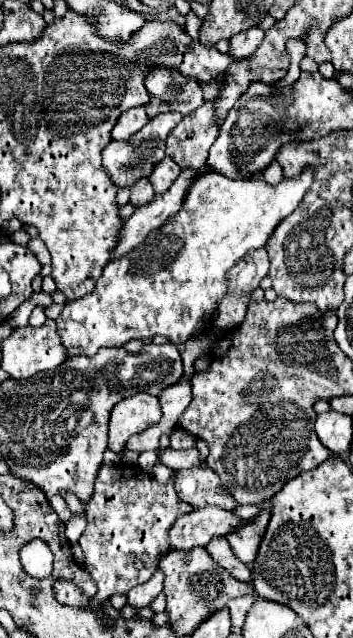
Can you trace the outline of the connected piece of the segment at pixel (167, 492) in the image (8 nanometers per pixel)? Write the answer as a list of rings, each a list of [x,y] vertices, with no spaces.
[[[117,463],[117,465],[108,466],[102,464],[94,483],[93,495],[85,505],[88,518],[87,526],[79,539],[79,545],[81,545],[81,549],[85,553],[85,561],[87,561],[87,567],[85,569],[91,573],[91,577],[97,583],[99,591],[97,591],[95,597],[90,599],[72,582],[58,580],[54,584],[54,595],[58,602],[83,609],[93,609],[93,601],[95,601],[95,603],[99,603],[99,609],[93,609],[93,611],[97,615],[101,615],[101,605],[111,595],[115,595],[115,593],[129,593],[135,585],[145,583],[153,575],[153,571],[159,565],[159,557],[165,555],[171,549],[169,529],[173,527],[175,519],[179,519],[179,515],[185,515],[185,513],[191,513],[193,511],[193,507],[187,505],[185,501],[181,501],[177,497],[177,493],[175,493],[175,487],[173,487],[175,473],[177,471],[173,471],[171,481],[167,485],[163,485],[163,483],[157,483],[153,475],[145,473],[137,465]]]

